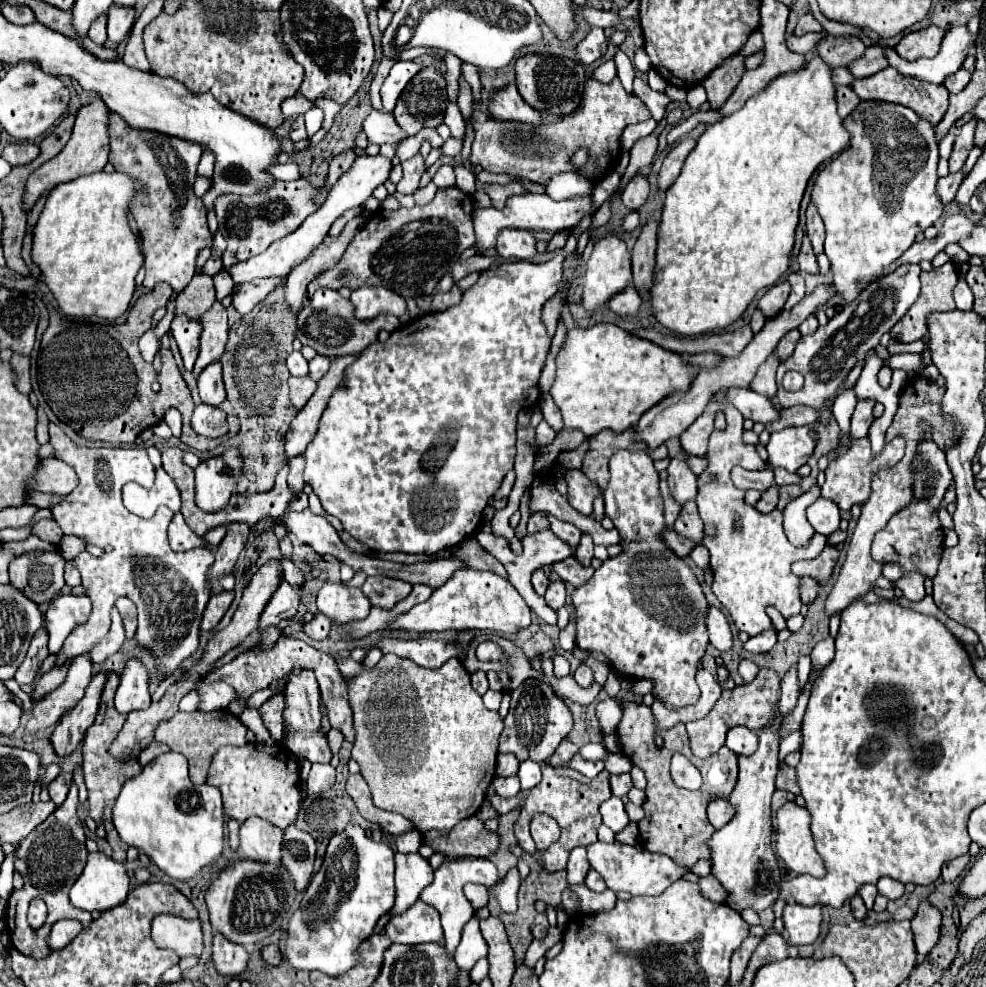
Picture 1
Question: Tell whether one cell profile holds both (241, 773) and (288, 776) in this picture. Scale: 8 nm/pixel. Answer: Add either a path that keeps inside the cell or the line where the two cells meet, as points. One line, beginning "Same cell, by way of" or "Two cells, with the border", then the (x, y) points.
Same cell, by way of (264, 780)

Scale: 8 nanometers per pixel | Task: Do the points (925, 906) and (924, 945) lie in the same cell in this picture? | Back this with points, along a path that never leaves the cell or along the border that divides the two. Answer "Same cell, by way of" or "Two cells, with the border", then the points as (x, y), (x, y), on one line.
Same cell, by way of (926, 926)

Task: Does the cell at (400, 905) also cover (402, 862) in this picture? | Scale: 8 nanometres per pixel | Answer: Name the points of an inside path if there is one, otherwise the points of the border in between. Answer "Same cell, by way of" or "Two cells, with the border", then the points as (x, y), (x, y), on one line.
Same cell, by way of (409, 884)

